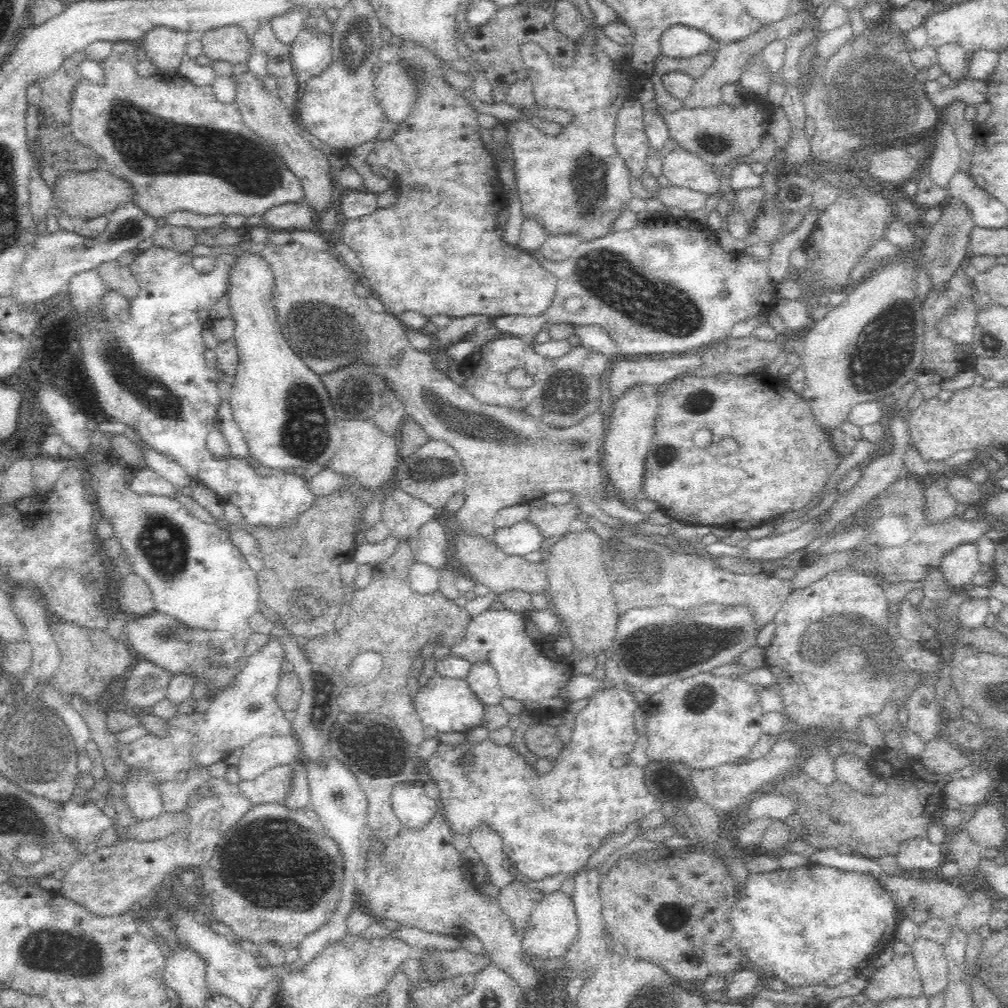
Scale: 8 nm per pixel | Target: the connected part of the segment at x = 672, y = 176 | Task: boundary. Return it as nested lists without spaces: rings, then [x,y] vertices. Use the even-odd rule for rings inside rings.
[[[684,148],[664,154],[662,174],[670,180],[672,186],[696,190],[706,196],[714,196],[714,194],[722,196],[718,172]]]

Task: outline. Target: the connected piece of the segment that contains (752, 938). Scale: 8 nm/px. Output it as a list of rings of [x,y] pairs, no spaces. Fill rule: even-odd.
[[[812,864],[812,866],[796,866],[796,870],[774,870],[774,872],[752,872],[748,876],[748,882],[744,888],[740,888],[740,900],[736,902],[736,906],[732,908],[730,914],[730,928],[732,928],[732,938],[736,940],[736,944],[742,948],[746,964],[752,970],[760,970],[764,968],[766,972],[772,972],[776,976],[776,980],[782,980],[788,988],[792,986],[792,996],[794,992],[798,992],[798,988],[802,986],[840,986],[842,982],[848,982],[850,978],[862,976],[862,972],[872,964],[874,958],[878,958],[890,942],[896,940],[896,932],[898,932],[898,924],[900,924],[900,916],[898,916],[898,908],[896,902],[892,898],[892,894],[878,882],[878,878],[872,878],[870,874],[860,874],[860,872],[848,872],[848,870],[836,870],[836,868],[828,868],[828,866],[820,866],[820,864]]]

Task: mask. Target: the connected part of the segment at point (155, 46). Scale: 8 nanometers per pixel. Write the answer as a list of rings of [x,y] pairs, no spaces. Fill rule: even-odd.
[[[156,28],[150,30],[142,38],[142,54],[150,60],[160,76],[178,76],[178,68],[182,58],[186,58],[188,48],[188,34],[174,32],[170,28]]]

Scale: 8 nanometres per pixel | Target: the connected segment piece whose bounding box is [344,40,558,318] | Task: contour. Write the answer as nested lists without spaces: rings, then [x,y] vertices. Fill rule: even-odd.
[[[398,40],[398,58],[396,62],[404,68],[404,72],[408,72],[410,80],[412,80],[412,86],[416,88],[414,90],[414,110],[408,114],[408,118],[396,128],[396,132],[392,134],[392,138],[388,138],[384,142],[382,148],[376,148],[372,158],[366,160],[368,164],[376,164],[376,166],[384,166],[388,170],[392,170],[394,174],[398,174],[396,178],[396,192],[398,192],[398,200],[392,204],[392,206],[380,206],[374,214],[370,216],[360,216],[356,220],[348,220],[344,224],[344,242],[352,248],[352,252],[356,252],[358,260],[362,262],[362,268],[364,268],[364,282],[366,286],[370,288],[372,296],[376,296],[382,304],[384,304],[384,310],[386,314],[392,314],[398,318],[398,314],[404,314],[404,312],[416,312],[416,314],[422,314],[424,318],[432,318],[432,316],[450,316],[450,318],[466,318],[466,316],[488,316],[488,318],[502,318],[502,316],[526,316],[526,318],[536,318],[536,316],[542,316],[554,302],[554,296],[556,296],[556,288],[558,288],[558,280],[552,272],[548,272],[532,254],[524,254],[522,250],[506,244],[504,240],[496,238],[496,218],[498,218],[498,212],[502,208],[508,206],[508,194],[498,178],[498,164],[494,160],[494,154],[490,152],[490,146],[486,146],[482,140],[480,140],[480,124],[476,120],[478,112],[476,108],[472,108],[472,100],[466,100],[460,90],[452,88],[446,80],[444,80],[444,74],[454,70],[454,64],[448,60],[444,62],[440,58],[438,52],[434,50],[428,50],[424,44],[420,42],[414,42],[414,40]]]

